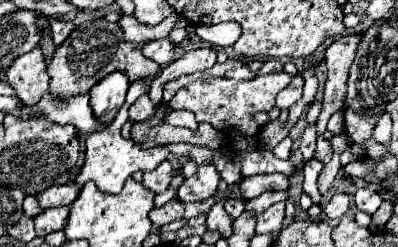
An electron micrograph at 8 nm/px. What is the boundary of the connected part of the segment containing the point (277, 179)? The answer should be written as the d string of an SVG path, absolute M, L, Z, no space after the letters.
M276 172L274 174L258 174L258 176L244 178L242 194L250 200L266 190L286 190L288 192L288 186L290 186L290 182L282 174L276 174Z

